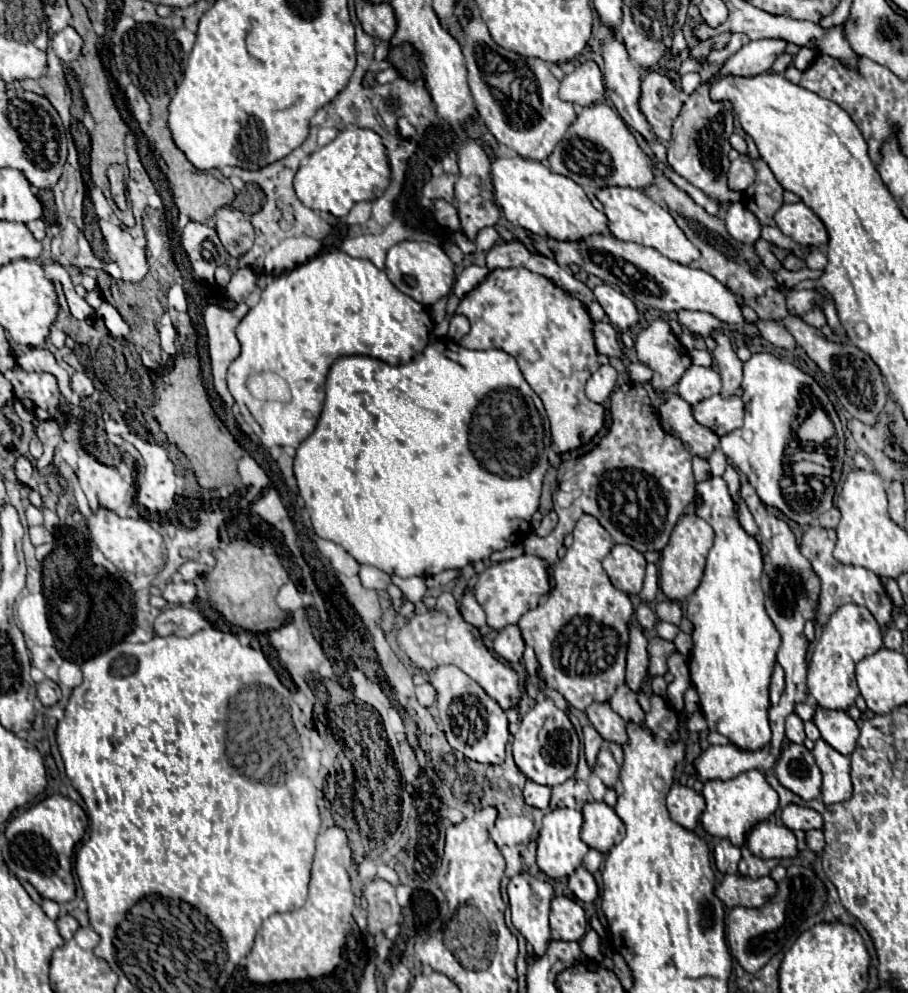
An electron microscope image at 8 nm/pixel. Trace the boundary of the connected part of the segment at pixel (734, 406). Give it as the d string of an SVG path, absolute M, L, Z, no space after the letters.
M714 395L702 403L696 403L692 407L692 415L700 425L712 429L716 435L724 435L742 427L744 403L740 397L724 399L722 395Z

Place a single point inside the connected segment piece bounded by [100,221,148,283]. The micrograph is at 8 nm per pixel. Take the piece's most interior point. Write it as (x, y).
(132, 260)

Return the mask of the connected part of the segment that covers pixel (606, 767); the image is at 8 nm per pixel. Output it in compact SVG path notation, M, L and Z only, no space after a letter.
M602 747L600 749L598 759L596 759L596 765L594 765L594 773L604 781L606 787L614 787L614 783L618 781L620 767L614 761L614 757L612 757L612 753L610 753L608 747Z

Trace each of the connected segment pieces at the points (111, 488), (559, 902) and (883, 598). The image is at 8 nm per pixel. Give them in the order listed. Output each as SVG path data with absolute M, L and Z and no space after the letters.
M70 425L64 427L64 439L78 443L78 483L88 499L88 505L92 511L98 511L98 507L106 507L114 511L118 517L126 517L128 507L134 501L136 487L128 485L118 469L106 467L98 463L92 455L88 455L78 439L78 431Z
M554 897L550 909L550 927L562 941L580 941L586 933L588 921L584 909L570 897Z
M812 525L804 533L802 543L800 543L802 555L810 559L812 567L818 573L820 583L822 583L822 593L820 593L820 601L818 601L818 623L824 625L828 621L828 617L840 605L844 605L844 603L856 603L856 605L868 607L880 625L888 625L892 621L892 601L886 595L886 591L884 591L882 583L880 583L880 577L874 575L872 571L864 569L864 567L854 567L854 565L838 563L834 559L834 555L832 555L834 545L836 545L836 533L832 529L830 531L822 529L820 525Z

